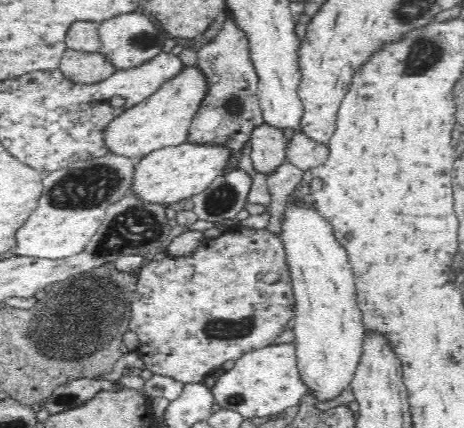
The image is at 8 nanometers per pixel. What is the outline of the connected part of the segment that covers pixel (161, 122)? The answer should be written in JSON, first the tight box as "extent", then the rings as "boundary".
{"extent":[100,66,206,160],"boundary":[[[196,66],[186,67],[181,74],[162,84],[149,97],[109,119],[100,132],[102,144],[105,144],[110,154],[132,160],[147,156],[155,150],[184,144],[188,126],[205,91],[206,82]]]}

